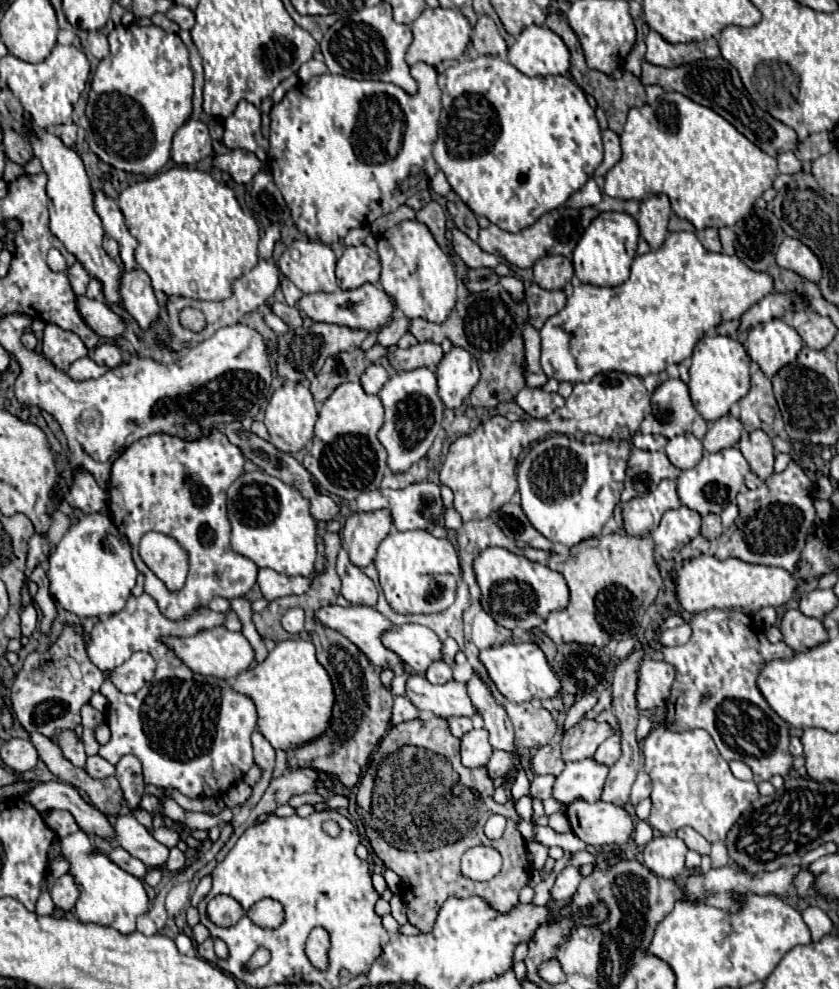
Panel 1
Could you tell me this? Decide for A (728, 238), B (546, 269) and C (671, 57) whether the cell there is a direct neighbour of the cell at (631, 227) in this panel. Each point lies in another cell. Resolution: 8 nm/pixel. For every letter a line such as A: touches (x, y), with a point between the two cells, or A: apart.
A: apart
B: touches (573, 267)
C: apart

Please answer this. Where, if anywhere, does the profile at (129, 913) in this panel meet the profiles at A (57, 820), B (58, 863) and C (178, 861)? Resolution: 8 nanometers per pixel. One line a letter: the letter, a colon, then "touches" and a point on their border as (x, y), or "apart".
A: touches (69, 834)
B: touches (67, 860)
C: apart

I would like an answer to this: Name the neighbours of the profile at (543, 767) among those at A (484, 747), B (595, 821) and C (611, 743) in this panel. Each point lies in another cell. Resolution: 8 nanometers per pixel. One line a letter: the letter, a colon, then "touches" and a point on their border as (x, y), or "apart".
A: apart
B: apart
C: apart

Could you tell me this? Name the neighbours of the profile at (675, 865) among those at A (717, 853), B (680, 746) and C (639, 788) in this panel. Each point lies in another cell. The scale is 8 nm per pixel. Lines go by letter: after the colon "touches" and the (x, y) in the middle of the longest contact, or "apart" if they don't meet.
A: apart
B: touches (667, 834)
C: apart

